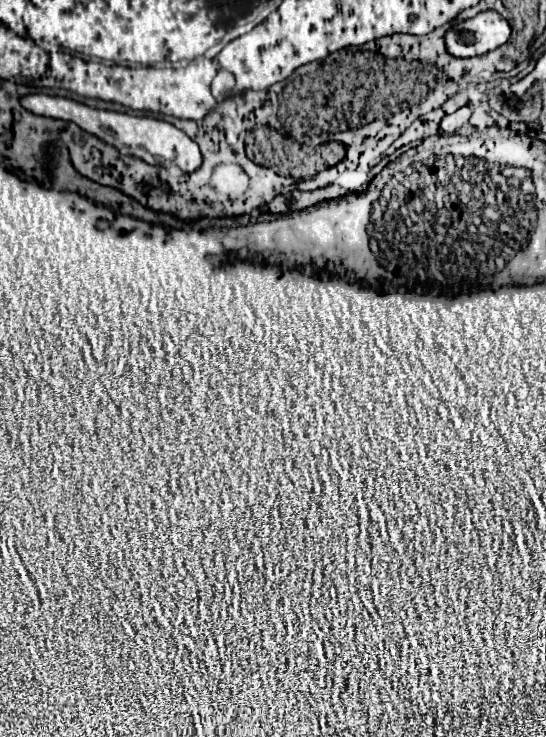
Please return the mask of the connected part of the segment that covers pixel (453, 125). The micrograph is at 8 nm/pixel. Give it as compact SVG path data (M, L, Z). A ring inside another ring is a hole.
M464 106L464 108L456 110L454 114L444 116L444 120L442 120L440 126L442 126L444 132L454 132L454 130L458 130L470 118L470 114L472 114L472 108L470 106Z

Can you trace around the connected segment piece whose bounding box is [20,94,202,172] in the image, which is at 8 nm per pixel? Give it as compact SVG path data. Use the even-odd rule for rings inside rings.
M28 94L28 96L22 96L20 104L26 110L30 110L32 114L74 122L82 130L86 130L86 132L102 138L104 142L112 144L122 154L136 156L136 158L148 162L148 164L154 164L154 166L168 168L168 166L176 164L184 172L194 172L202 164L202 156L200 156L200 150L198 150L196 142L192 142L184 132L180 132L178 128L174 128L172 124L162 122L162 120L136 118L136 116L110 112L110 110L96 110L96 108L84 106L84 104L76 102L76 100L62 98L62 96L48 96L48 94Z

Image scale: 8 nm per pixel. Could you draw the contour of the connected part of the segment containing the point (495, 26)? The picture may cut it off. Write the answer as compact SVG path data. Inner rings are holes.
M484 10L470 20L454 24L444 40L450 56L472 58L482 56L510 38L508 22L496 10Z

